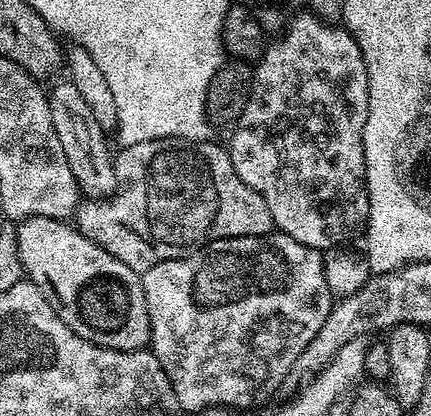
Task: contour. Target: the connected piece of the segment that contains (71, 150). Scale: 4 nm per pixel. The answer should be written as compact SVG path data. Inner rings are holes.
M68 79L54 85L47 93L54 129L61 141L70 170L77 180L78 189L87 199L108 198L116 190L117 174L112 150L106 144L106 131L98 124L90 104Z

